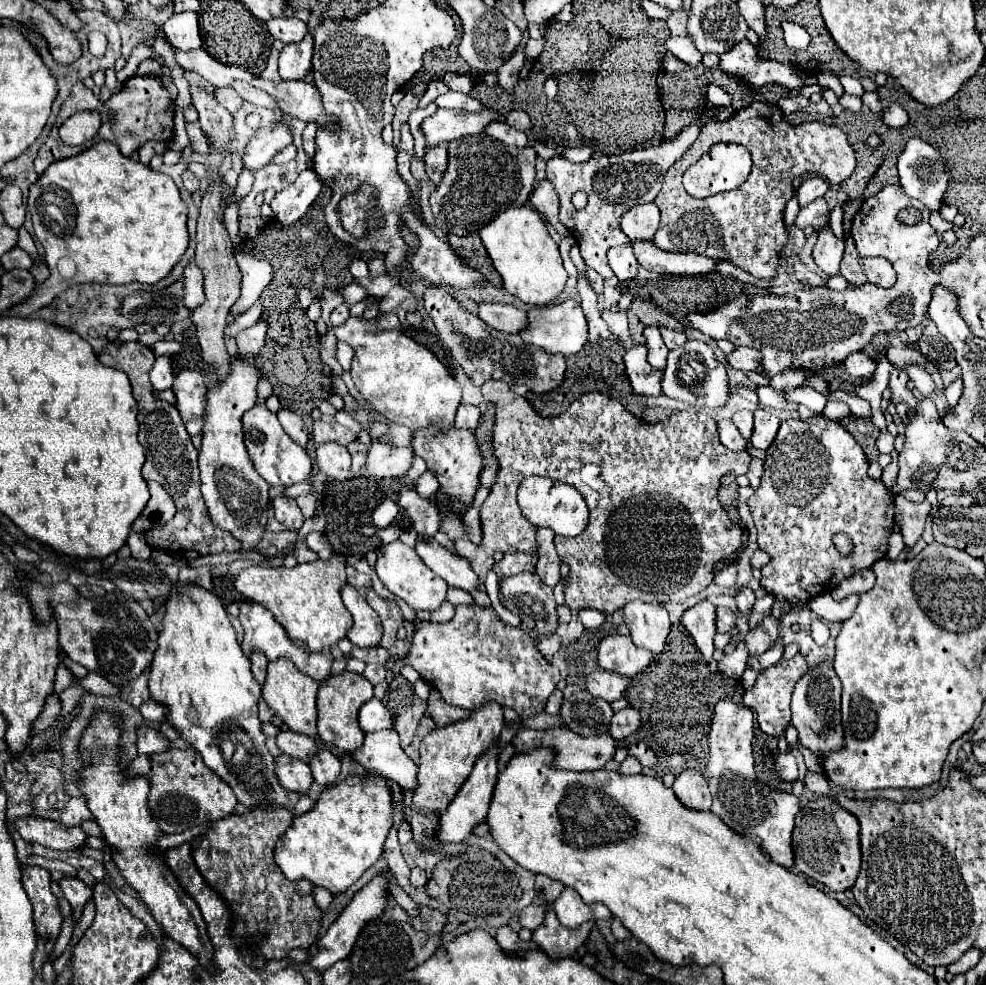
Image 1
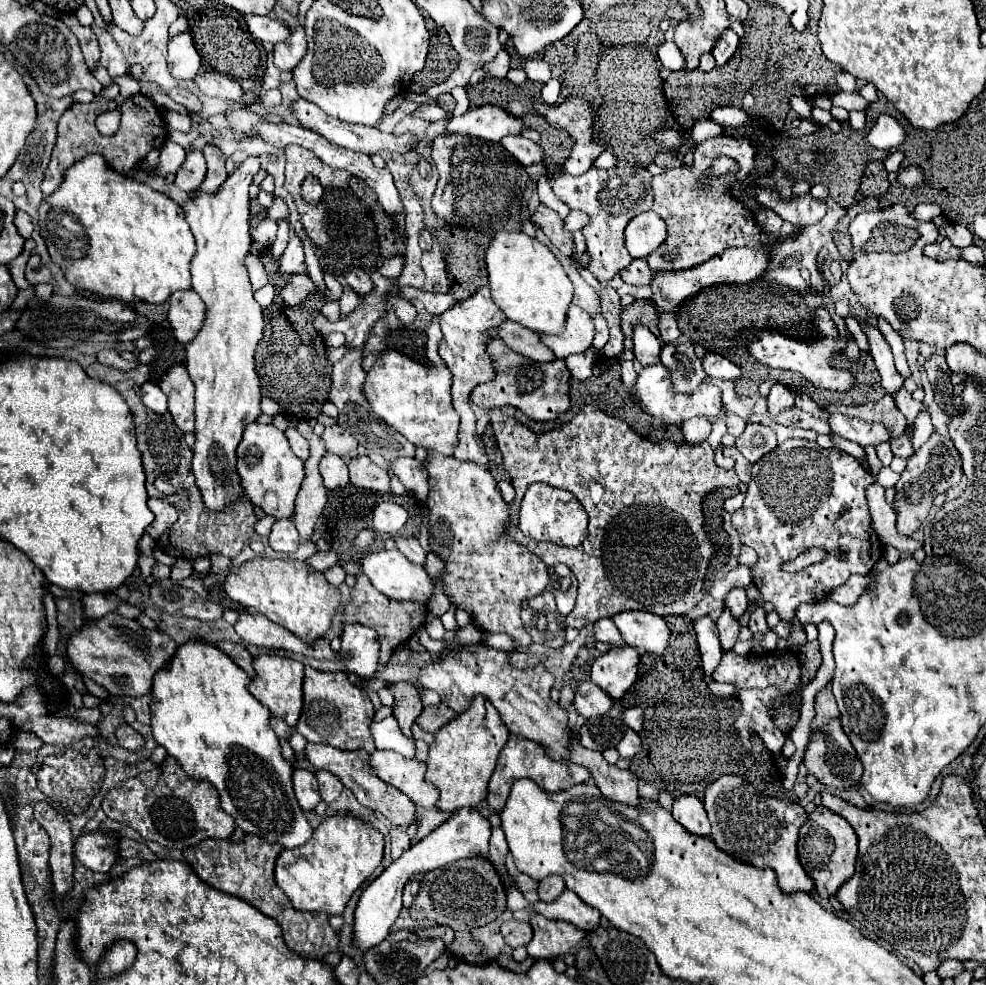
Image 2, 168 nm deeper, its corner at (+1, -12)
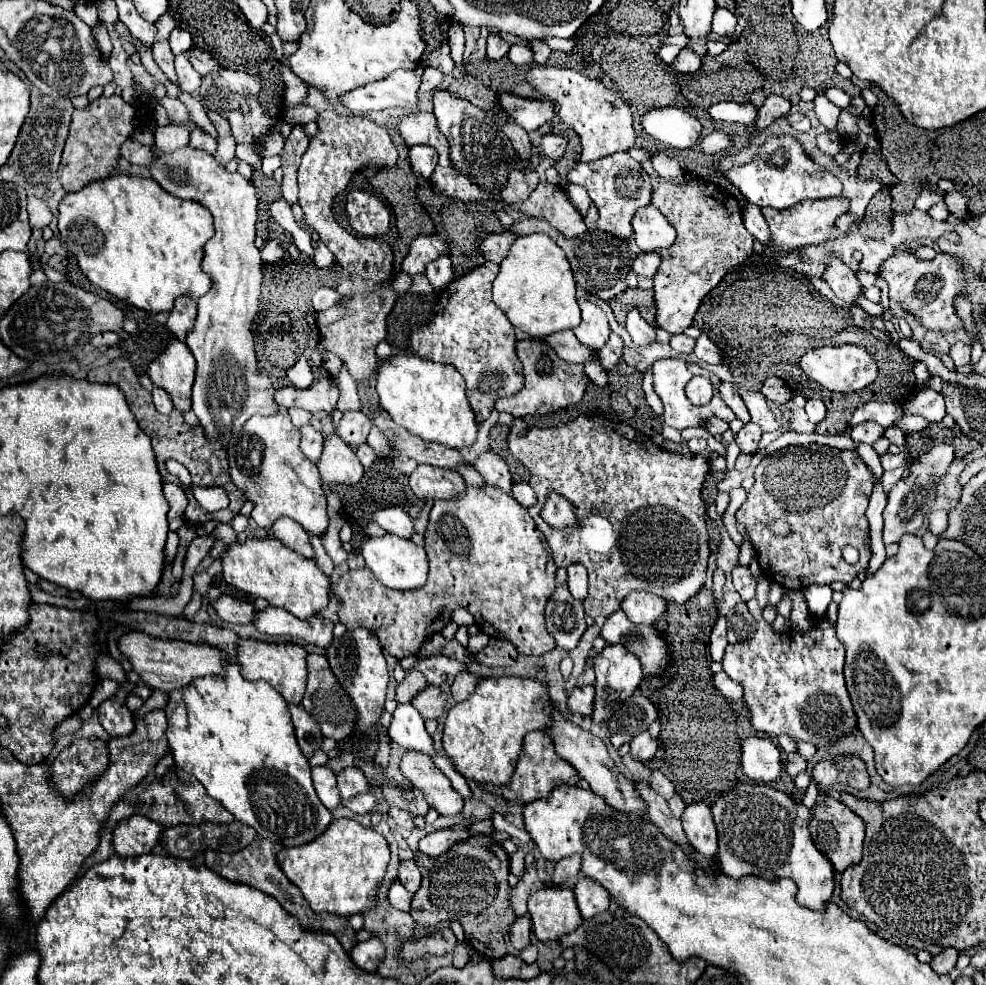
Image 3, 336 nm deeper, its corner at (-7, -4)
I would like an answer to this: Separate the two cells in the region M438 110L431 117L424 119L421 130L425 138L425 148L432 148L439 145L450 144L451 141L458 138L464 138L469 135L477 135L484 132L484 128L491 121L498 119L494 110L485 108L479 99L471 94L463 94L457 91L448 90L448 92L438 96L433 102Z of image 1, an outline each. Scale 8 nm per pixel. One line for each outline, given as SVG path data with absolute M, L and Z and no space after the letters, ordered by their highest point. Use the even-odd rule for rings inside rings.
M451 90L438 96L433 103L439 108L462 109L472 113L482 112L482 110L485 109L483 103L481 103L479 99L471 96L470 93L463 94Z
M438 108L434 115L422 122L425 148L447 145L454 139L483 133L484 128L496 119L497 114L489 108L478 113L462 109Z

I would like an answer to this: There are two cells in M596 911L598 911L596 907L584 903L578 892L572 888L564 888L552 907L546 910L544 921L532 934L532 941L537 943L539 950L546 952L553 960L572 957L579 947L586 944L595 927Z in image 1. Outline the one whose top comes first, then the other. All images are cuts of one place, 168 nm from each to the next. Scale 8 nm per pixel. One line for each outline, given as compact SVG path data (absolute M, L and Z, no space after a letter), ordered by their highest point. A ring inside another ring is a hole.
M564 888L558 899L554 901L552 910L558 921L568 927L568 929L576 929L582 923L593 921L596 919L596 907L584 903L578 892L572 888Z
M552 907L546 910L545 918L540 927L532 934L532 941L537 943L539 950L543 950L553 960L572 957L579 947L586 944L595 921L582 923L576 929L568 929L558 921Z

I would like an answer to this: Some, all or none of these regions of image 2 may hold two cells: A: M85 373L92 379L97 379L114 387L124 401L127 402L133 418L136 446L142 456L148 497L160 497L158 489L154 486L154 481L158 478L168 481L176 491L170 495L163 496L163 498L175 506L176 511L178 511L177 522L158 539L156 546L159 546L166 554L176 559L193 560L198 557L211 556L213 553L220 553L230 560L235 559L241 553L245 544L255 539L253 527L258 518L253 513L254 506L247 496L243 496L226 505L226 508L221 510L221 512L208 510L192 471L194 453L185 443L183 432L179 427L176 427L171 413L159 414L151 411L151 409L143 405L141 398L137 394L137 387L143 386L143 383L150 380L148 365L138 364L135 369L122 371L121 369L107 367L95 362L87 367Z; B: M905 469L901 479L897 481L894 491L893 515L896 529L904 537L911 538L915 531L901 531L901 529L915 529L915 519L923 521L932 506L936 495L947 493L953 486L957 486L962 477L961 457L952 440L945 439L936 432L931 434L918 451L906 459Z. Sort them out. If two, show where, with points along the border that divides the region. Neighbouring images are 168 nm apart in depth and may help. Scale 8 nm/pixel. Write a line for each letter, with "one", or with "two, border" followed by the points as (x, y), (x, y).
A: one
B: one

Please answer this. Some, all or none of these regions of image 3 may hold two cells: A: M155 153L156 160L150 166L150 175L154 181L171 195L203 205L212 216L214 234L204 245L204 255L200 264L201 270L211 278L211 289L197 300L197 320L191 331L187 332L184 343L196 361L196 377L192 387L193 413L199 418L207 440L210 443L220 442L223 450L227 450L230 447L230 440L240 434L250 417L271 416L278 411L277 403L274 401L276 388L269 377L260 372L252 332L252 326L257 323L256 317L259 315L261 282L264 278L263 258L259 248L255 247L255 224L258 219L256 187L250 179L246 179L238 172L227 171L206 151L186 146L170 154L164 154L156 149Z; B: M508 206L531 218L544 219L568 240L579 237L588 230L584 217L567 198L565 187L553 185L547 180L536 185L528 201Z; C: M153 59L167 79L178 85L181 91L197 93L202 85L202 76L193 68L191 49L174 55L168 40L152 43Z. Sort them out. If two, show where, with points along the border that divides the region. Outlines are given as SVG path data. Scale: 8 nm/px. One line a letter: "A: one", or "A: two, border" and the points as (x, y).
A: one
B: one
C: two, border (176, 55), (173, 58), (173, 66), (178, 84)

